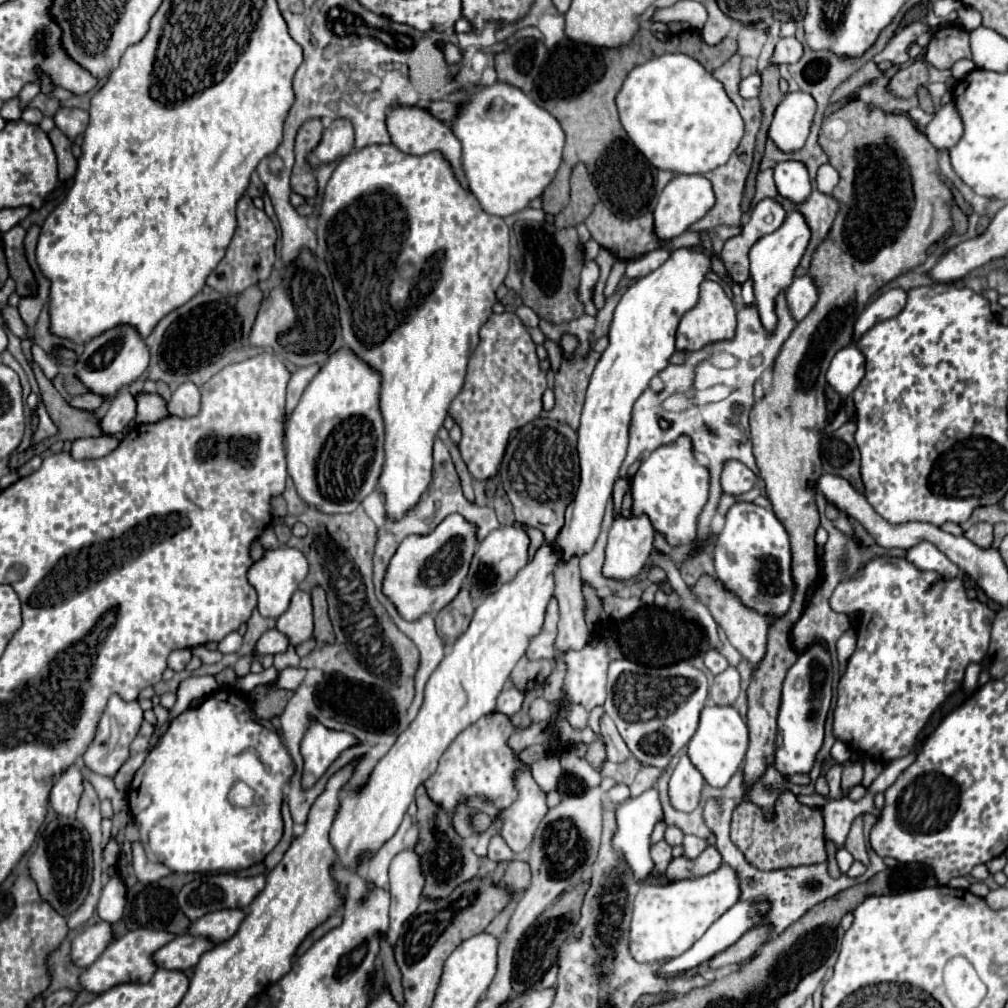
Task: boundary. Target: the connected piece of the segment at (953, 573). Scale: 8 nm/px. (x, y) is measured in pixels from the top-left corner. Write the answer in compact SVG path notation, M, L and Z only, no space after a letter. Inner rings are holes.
M921 541L915 547L911 547L907 551L907 561L911 561L917 569L935 571L945 579L953 579L959 575L959 567L929 541Z

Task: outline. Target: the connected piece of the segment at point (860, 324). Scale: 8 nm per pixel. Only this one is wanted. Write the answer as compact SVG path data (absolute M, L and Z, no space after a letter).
M889 289L881 293L877 299L873 299L865 311L859 315L855 323L855 337L861 337L867 329L871 329L875 323L891 319L903 311L903 305L907 301L907 293L903 289Z

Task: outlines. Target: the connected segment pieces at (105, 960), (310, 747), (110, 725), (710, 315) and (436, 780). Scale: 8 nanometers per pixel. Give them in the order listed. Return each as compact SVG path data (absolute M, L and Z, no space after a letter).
M133 929L127 935L115 939L105 953L85 969L85 973L81 975L81 983L87 991L91 993L105 993L107 989L113 989L115 985L123 985L127 981L149 981L155 971L159 969L159 965L155 965L153 955L155 949L161 949L163 945L167 945L167 941L173 941L177 935L175 933L167 933L165 929Z
M311 723L301 741L301 755L305 759L303 787L311 787L337 759L337 755L355 743L357 739L345 731L331 731L319 723Z
M113 695L107 703L107 709L103 711L103 717L99 721L99 727L97 727L97 735L93 739L93 743L87 747L85 755L83 755L83 761L85 765L99 773L99 775L105 775L105 777L113 777L119 767L127 761L129 757L129 743L135 739L139 727L141 727L141 721L143 721L143 711L139 707L137 701L123 701L119 695Z
M703 281L701 293L699 293L699 303L687 311L679 323L677 329L677 349L679 351L699 351L705 345L711 345L715 341L729 341L735 337L735 305L733 301L725 295L723 287L715 281Z
M493 711L487 717L481 717L475 725L467 727L443 753L435 775L431 775L423 785L435 805L443 805L451 817L455 815L457 805L467 805L469 799L477 797L497 811L507 809L515 801L515 773L527 769L519 755L509 747L507 739L515 733L515 725L505 713Z

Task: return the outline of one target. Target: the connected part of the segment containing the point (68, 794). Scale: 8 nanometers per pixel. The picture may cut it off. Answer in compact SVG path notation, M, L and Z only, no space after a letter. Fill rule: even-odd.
M71 765L67 773L51 789L51 807L59 815L73 815L83 795L83 773L77 765Z

